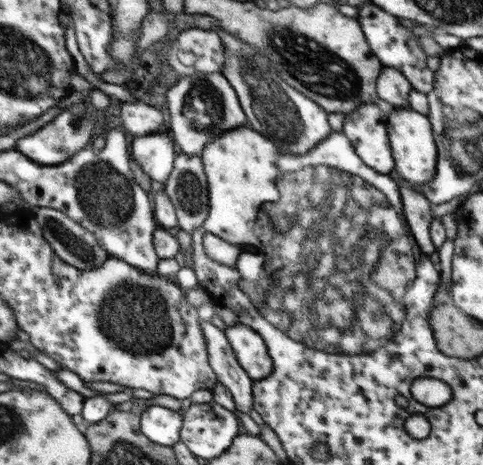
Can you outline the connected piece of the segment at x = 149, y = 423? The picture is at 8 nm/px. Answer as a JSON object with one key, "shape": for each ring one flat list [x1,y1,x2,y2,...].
{"shape":[[148,406,141,416,142,433,158,445,173,446,180,441,182,425,181,412,163,406]]}

